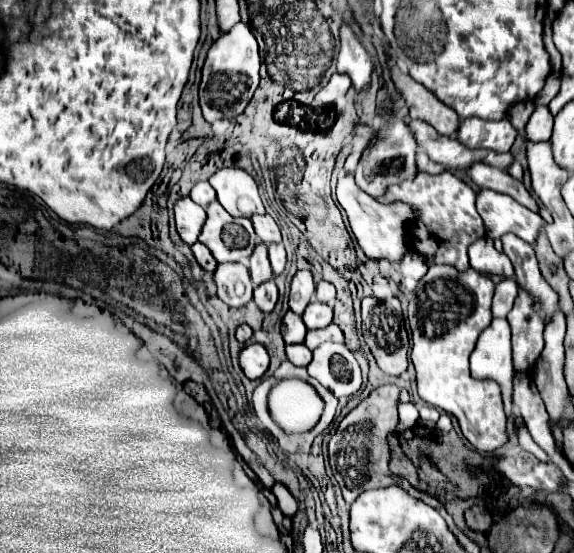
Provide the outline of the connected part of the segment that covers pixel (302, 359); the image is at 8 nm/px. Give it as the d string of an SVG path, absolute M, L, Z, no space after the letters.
M286 345L286 355L298 367L306 367L312 361L312 351L306 345Z

